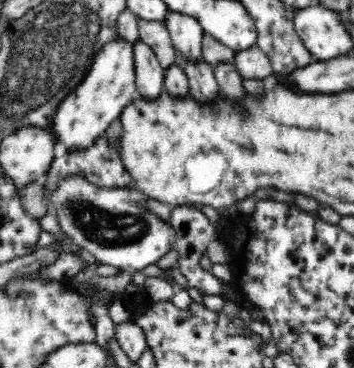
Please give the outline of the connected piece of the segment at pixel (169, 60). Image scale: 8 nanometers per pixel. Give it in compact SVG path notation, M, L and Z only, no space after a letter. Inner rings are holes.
M136 17L136 27L140 33L140 40L146 42L156 53L162 67L168 67L176 61L176 52L168 30L160 21L149 21Z

